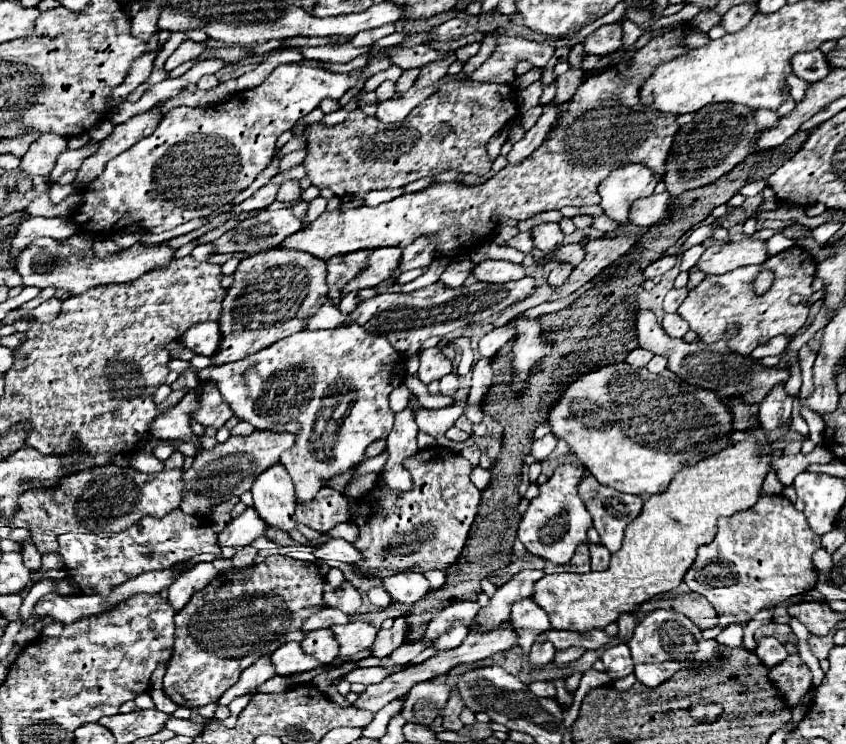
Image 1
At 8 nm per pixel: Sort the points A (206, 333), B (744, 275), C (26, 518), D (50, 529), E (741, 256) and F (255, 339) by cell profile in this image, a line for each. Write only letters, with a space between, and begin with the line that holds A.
A
B
C D
E
F

